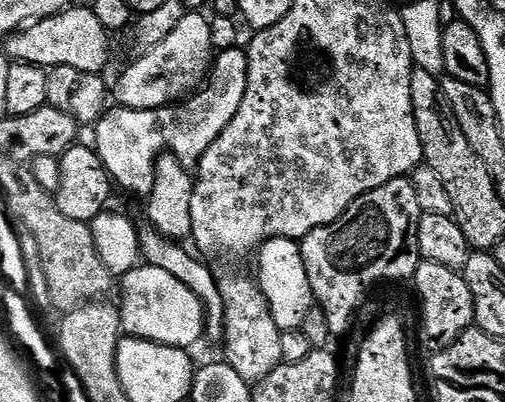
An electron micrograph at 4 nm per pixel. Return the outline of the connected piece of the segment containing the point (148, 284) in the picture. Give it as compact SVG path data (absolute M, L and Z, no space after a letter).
M144 263L121 277L123 301L117 304L121 328L128 336L152 340L174 348L194 349L194 344L205 336L203 304L183 282L177 282L169 270Z

